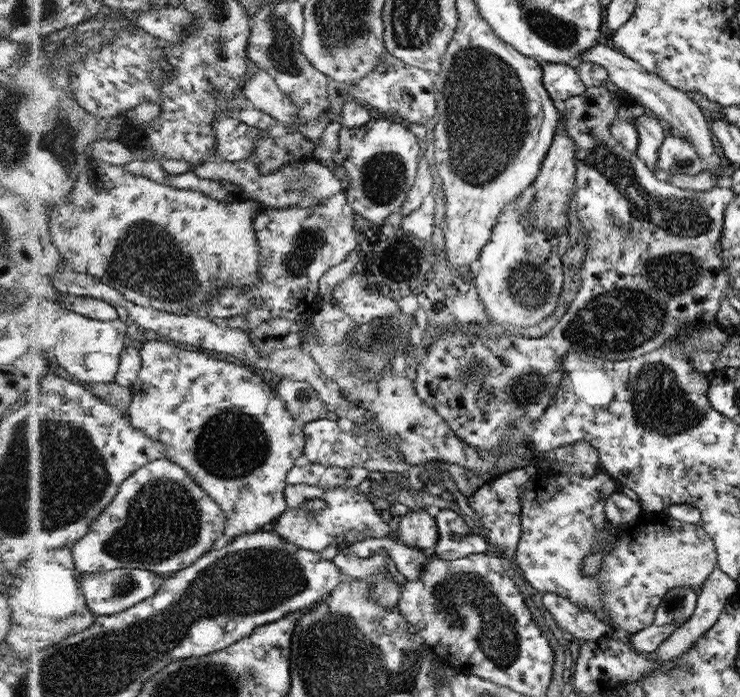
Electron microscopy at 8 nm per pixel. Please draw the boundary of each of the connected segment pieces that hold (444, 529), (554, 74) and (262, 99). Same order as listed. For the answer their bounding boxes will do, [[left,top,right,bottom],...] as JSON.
[[431,509,488,560],[544,63,588,100],[244,71,297,124]]

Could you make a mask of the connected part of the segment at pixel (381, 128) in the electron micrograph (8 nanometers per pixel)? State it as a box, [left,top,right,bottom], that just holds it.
[328,117,420,225]

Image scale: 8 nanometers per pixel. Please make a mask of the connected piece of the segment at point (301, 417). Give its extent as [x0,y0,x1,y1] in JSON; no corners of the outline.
[276,378,323,426]

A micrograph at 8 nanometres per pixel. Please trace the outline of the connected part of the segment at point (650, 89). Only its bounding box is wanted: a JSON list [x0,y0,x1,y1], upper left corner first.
[580,43,721,177]

